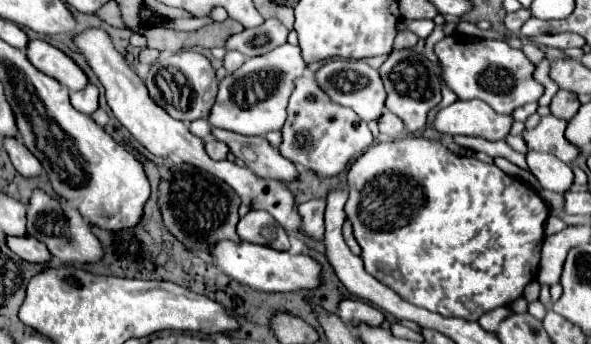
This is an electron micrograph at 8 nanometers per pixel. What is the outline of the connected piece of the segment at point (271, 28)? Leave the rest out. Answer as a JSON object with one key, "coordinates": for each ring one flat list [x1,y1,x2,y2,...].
{"coordinates":[[268,18,258,28,246,28,244,32,234,34,228,40,226,48,238,50,244,56,262,56,262,54,286,44,286,38,288,38,286,26,276,18]]}

